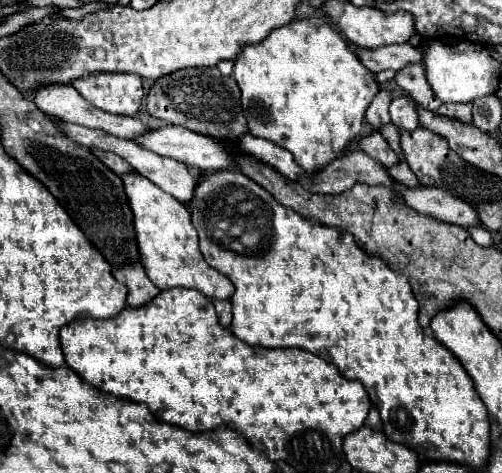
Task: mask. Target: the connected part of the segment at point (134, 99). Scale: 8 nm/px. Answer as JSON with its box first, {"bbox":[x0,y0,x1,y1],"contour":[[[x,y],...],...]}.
{"bbox":[71,73,143,115],"contour":[[[93,73],[71,81],[71,85],[97,109],[135,115],[143,101],[141,77],[135,73]]]}

